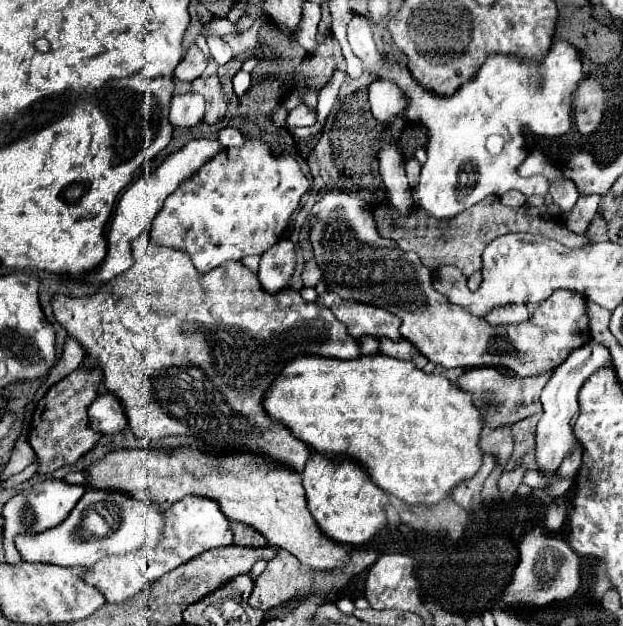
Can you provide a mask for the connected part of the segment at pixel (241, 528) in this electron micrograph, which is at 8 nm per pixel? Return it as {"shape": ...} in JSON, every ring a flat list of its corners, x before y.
{"shape":[[231,522,231,534,233,534,233,544,239,546,265,546,267,540,255,532,251,526,241,524,241,522]]}

